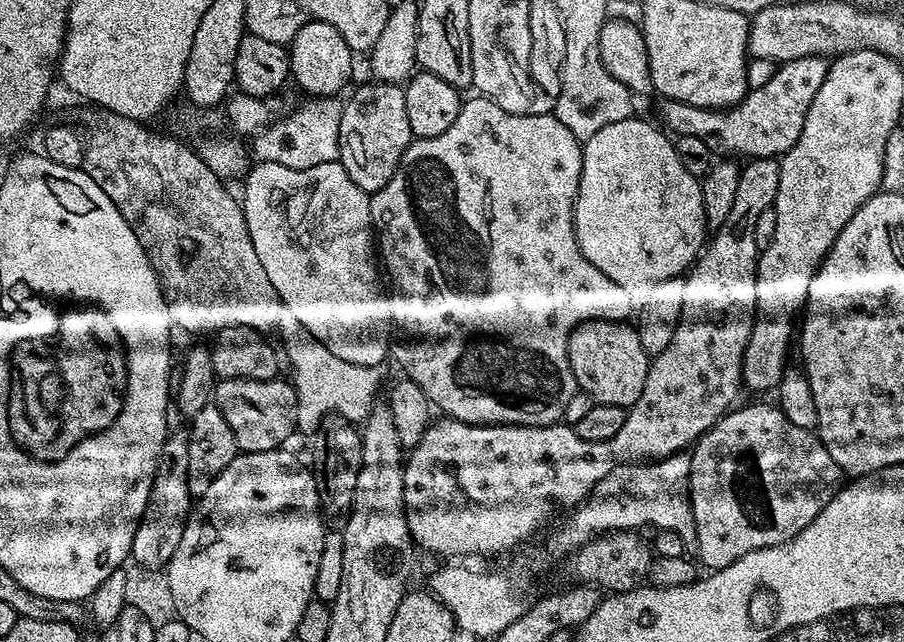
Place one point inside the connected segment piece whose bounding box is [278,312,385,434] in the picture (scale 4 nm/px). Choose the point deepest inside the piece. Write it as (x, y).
(326, 385)

